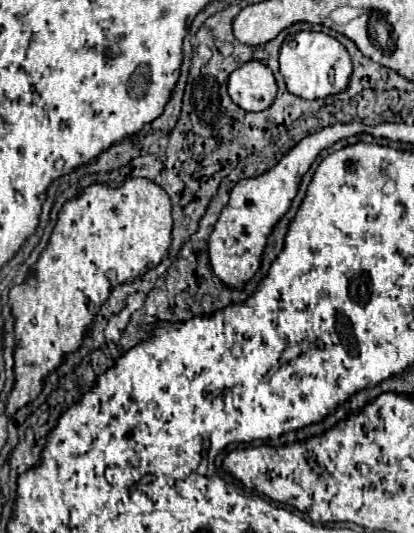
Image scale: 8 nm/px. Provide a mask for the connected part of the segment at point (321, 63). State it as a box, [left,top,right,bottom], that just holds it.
[279,32,353,100]

